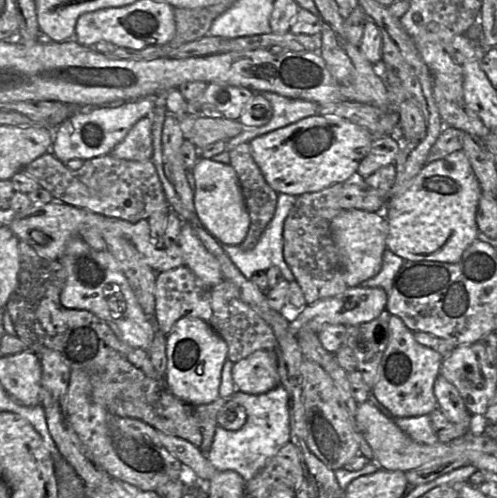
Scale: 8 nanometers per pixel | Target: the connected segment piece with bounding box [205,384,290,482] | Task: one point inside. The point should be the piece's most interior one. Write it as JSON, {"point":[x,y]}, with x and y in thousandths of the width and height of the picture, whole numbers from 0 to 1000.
{"point":[537,861]}

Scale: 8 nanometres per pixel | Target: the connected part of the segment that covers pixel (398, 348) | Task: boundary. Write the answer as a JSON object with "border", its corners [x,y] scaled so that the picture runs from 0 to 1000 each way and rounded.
{"border":[[[787,633],[781,691],[746,791],[783,823],[787,839],[865,833],[881,819],[871,777],[885,753],[891,721],[879,705],[843,691],[833,679],[833,667],[803,637]]]}

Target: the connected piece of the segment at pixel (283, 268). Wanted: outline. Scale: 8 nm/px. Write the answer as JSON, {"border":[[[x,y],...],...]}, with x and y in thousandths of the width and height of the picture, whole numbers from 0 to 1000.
{"border":[[[559,388],[551,434],[507,502],[491,504],[483,494],[445,490],[449,502],[497,560],[503,562],[519,544],[557,536],[573,560],[584,566],[596,564],[569,514],[571,448],[596,402],[598,394]]]}

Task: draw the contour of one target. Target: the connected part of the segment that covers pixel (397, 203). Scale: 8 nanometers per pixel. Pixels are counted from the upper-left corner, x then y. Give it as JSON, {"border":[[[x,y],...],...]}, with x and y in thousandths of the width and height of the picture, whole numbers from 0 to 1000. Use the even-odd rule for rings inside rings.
{"border":[[[930,301],[855,329],[823,373],[775,414],[771,432],[781,452],[777,498],[815,524],[924,526],[932,506],[966,474],[958,450],[966,392],[964,365]]]}

